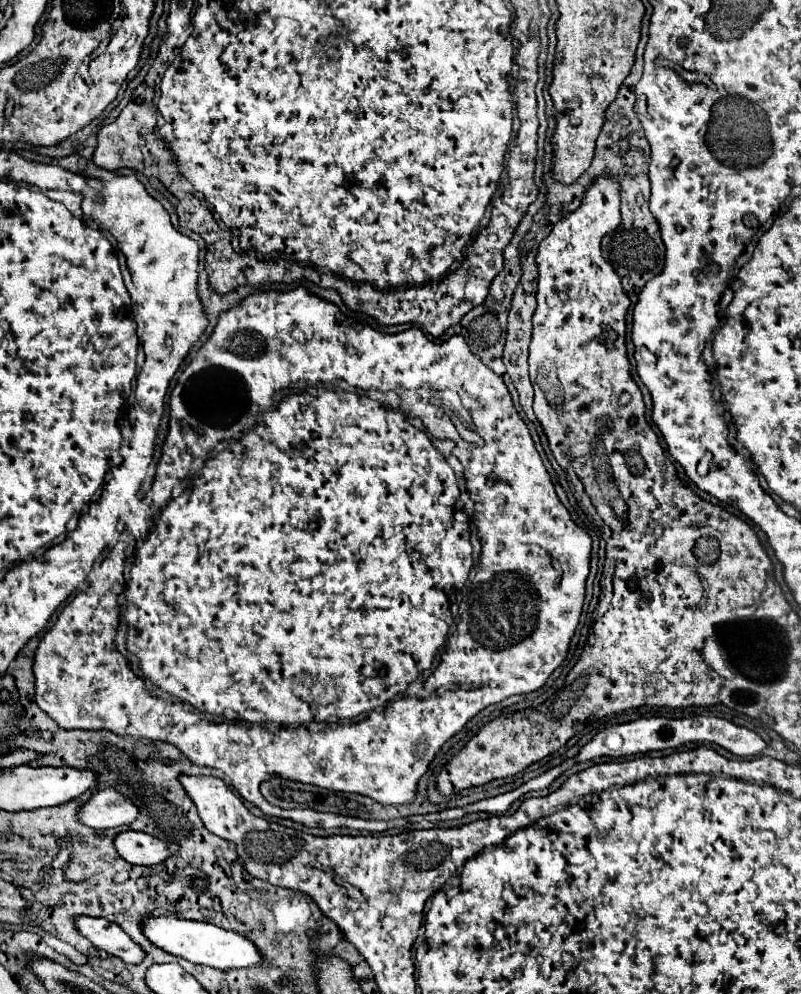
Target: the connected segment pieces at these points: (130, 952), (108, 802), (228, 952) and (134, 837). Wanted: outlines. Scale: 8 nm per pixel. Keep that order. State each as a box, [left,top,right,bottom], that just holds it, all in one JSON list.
[[75,917,145,963],[79,789,139,829],[143,917,263,971],[115,829,179,865]]

